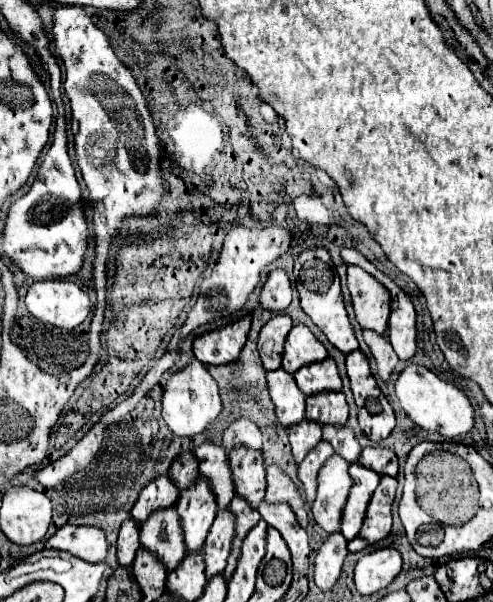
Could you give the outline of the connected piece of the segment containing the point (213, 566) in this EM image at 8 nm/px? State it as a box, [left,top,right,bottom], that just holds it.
[204,509,234,579]

